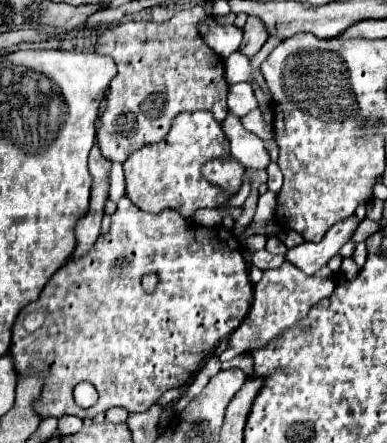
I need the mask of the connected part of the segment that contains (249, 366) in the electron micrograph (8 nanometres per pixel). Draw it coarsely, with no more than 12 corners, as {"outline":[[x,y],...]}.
{"outline":[[237,356],[222,362],[223,370],[241,368],[247,376],[253,376],[253,356]]}

